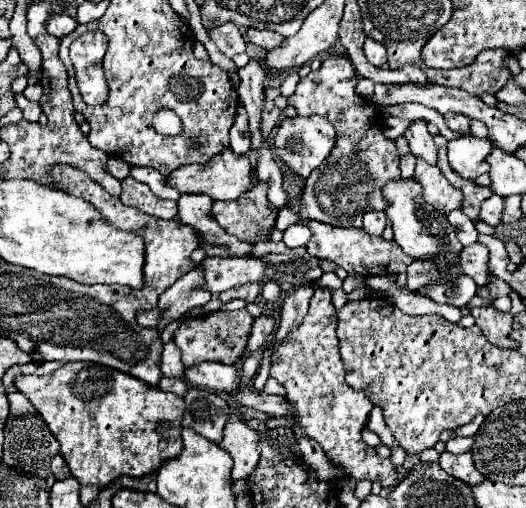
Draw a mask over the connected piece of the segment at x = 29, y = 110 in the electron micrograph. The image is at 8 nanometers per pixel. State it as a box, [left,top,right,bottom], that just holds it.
[16,94,42,122]

